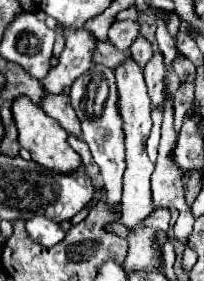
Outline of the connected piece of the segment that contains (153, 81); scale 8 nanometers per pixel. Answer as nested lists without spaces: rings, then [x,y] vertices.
[[[155,53],[153,59],[149,61],[149,65],[143,69],[143,77],[147,83],[147,93],[151,97],[151,105],[155,109],[161,107],[165,95],[163,95],[163,79],[165,79],[165,65],[163,59]]]

